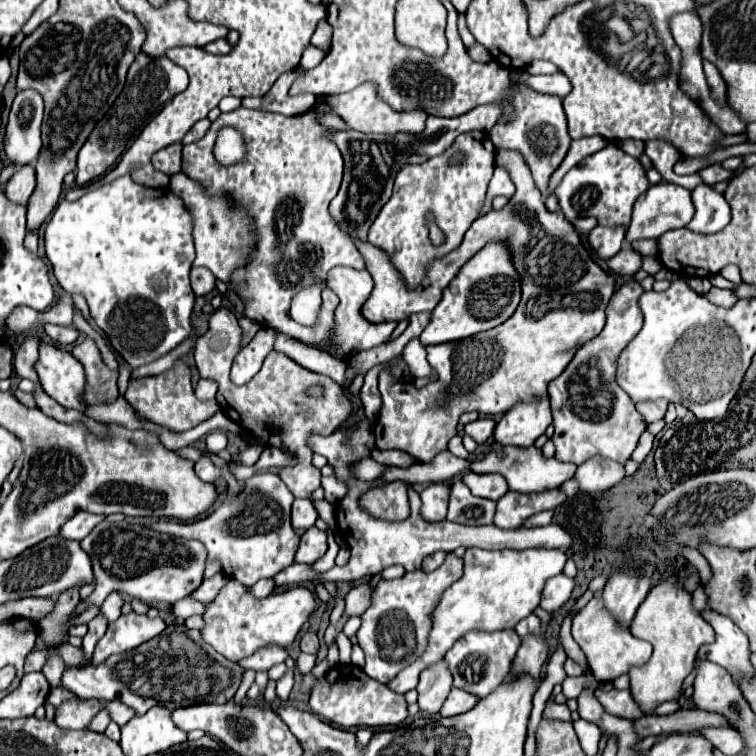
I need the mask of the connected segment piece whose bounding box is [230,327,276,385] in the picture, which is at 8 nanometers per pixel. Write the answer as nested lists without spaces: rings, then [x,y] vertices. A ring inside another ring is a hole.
[[[262,327],[254,335],[254,339],[248,343],[248,347],[244,347],[236,355],[234,365],[232,365],[232,375],[230,375],[236,385],[248,383],[260,371],[262,361],[266,359],[266,355],[274,347],[274,341],[276,341],[276,331],[268,329],[268,327]]]

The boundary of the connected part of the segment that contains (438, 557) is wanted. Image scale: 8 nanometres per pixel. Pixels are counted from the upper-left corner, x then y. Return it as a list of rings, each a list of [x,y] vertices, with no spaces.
[[[434,553],[434,555],[430,555],[430,557],[426,557],[424,559],[424,563],[422,563],[422,571],[434,571],[434,569],[438,569],[442,563],[444,563],[444,553]]]

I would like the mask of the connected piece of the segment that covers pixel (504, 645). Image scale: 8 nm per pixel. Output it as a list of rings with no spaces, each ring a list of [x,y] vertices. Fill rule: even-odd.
[[[502,629],[502,631],[492,631],[492,633],[468,631],[446,653],[446,661],[448,661],[450,673],[454,677],[454,687],[464,689],[464,691],[476,695],[478,699],[484,699],[486,695],[490,695],[508,675],[512,657],[516,655],[520,643],[522,643],[522,639],[518,637],[518,633],[514,629]],[[470,677],[474,677],[474,679],[470,681]]]

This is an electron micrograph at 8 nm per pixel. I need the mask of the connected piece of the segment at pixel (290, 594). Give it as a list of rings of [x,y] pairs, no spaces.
[[[230,579],[230,583],[218,593],[218,597],[206,605],[206,625],[202,629],[202,637],[222,657],[230,661],[240,661],[270,643],[288,647],[298,635],[300,627],[310,619],[314,609],[314,593],[306,587],[292,587],[282,593],[272,593],[264,599],[256,599],[250,593],[250,587],[244,587],[236,579]]]

